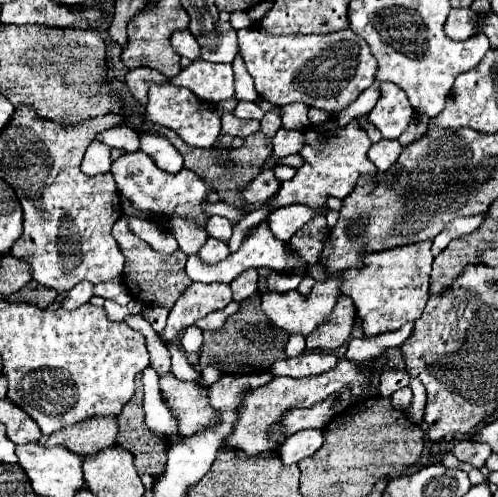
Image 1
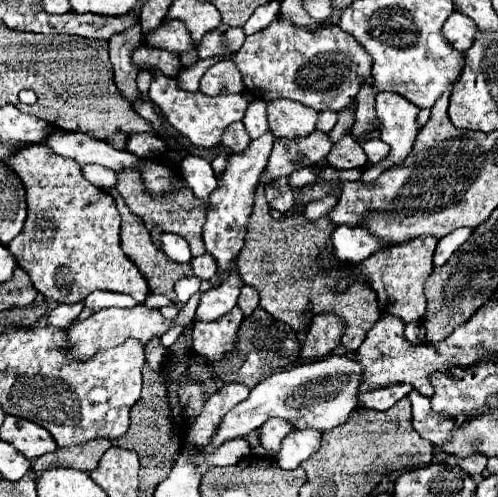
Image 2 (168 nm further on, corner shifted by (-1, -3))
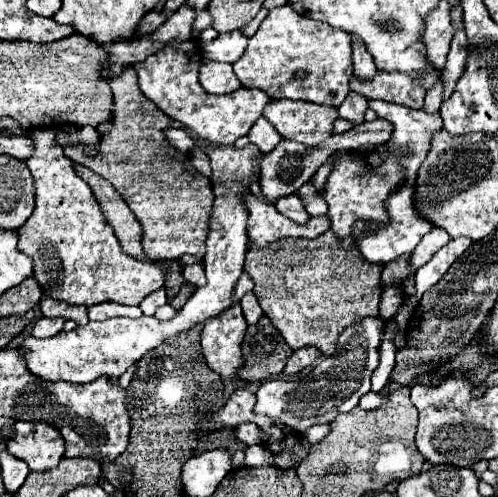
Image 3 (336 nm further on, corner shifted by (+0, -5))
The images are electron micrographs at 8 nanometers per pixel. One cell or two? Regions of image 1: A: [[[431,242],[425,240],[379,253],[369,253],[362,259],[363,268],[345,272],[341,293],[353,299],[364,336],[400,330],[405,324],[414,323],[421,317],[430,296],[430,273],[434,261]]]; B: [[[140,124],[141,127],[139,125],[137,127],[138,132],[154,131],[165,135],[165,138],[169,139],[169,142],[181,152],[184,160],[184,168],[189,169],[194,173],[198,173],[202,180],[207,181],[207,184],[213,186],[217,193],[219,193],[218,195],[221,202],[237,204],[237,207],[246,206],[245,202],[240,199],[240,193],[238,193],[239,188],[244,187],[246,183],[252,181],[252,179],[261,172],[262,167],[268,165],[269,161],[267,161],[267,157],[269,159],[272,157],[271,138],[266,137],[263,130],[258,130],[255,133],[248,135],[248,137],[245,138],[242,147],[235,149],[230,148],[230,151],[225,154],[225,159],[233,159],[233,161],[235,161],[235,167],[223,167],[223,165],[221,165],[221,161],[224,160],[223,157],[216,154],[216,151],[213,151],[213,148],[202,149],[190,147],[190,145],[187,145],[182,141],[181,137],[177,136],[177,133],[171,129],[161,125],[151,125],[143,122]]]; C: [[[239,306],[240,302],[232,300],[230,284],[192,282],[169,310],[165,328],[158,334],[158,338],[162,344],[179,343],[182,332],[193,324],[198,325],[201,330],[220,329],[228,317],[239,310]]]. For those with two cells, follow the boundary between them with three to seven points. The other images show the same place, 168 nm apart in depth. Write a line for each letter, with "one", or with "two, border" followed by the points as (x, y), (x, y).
A: one
B: one
C: two, border (231, 299), (224, 306), (198, 319), (194, 324)

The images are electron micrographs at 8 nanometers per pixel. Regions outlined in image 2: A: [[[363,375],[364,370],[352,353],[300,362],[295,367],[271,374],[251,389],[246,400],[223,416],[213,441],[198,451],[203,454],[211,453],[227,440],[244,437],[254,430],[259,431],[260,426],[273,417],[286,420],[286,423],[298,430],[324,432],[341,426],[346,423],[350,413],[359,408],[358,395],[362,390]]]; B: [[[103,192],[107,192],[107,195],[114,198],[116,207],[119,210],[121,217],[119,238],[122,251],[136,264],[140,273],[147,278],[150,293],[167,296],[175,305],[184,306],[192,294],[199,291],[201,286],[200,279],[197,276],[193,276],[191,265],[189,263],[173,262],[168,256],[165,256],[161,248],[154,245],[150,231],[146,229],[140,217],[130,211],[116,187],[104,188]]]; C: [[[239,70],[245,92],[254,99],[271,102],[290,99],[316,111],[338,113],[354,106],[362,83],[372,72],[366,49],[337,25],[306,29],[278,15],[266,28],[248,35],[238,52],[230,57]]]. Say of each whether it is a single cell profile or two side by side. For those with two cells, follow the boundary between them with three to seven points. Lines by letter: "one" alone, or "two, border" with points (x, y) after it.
A: one
B: two, border (192, 276), (182, 277), (173, 286), (175, 302)
C: one

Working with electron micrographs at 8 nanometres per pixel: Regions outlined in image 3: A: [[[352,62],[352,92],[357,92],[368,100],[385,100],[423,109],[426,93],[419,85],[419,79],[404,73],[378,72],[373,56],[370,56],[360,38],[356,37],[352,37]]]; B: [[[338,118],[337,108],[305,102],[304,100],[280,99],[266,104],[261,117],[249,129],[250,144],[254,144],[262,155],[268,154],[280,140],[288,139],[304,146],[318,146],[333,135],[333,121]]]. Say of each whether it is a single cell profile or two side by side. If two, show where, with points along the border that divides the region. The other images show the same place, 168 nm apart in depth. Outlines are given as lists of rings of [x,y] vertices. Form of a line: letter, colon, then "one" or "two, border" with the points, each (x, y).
A: two, border (378, 73), (368, 81), (354, 77)
B: two, border (262, 114), (272, 126), (282, 138)

